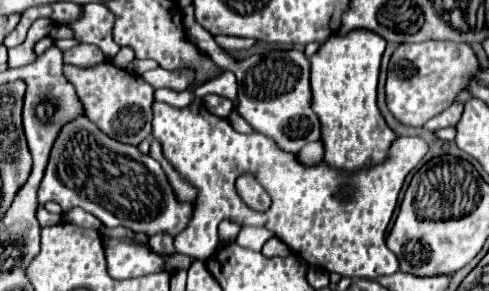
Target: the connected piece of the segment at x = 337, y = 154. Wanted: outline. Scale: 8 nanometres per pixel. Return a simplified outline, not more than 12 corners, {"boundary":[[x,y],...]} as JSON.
{"boundary":[[330,36],[310,58],[324,162],[390,158],[376,104],[386,40]]}

